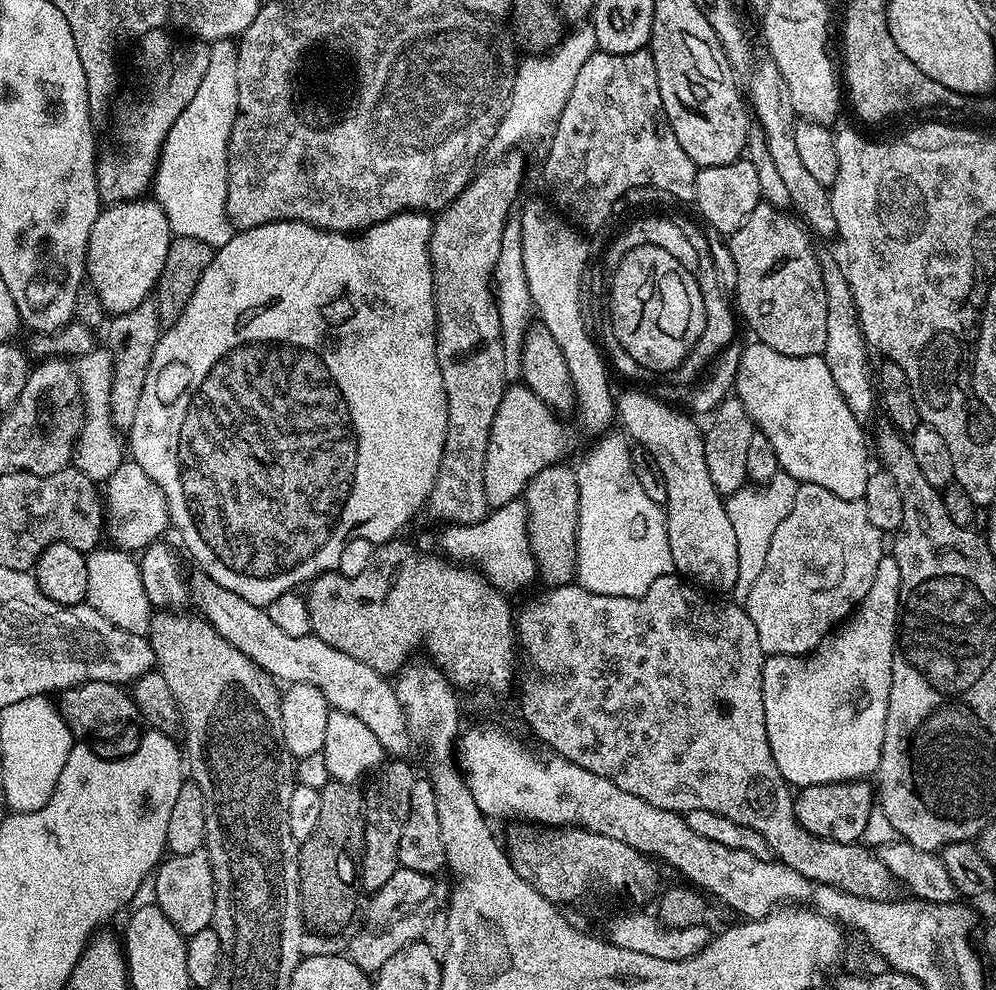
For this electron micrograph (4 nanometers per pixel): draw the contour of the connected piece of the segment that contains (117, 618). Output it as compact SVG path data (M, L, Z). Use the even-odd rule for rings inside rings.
M101 546L87 553L87 558L87 604L122 630L147 633L148 621L153 615L154 607L148 601L146 590L143 589L142 574L137 557L115 546Z

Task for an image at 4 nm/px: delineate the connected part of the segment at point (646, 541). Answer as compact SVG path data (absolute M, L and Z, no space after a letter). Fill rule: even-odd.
M608 430L584 456L581 464L575 465L578 478L578 530L576 531L575 579L586 590L599 596L641 596L659 576L673 571L670 545L667 541L665 509L650 502L638 474L634 474L630 440L623 431Z

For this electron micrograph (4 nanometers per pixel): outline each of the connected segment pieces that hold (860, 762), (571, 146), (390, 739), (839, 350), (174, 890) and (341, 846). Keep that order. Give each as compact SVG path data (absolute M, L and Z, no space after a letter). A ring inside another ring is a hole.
M885 554L878 562L878 574L874 574L874 582L870 582L870 590L866 590L866 598L856 611L843 624L832 629L826 639L808 653L807 656L768 656L762 666L762 702L766 710L766 738L770 738L770 754L774 754L774 762L778 762L778 770L789 785L797 789L809 788L815 784L833 784L843 780L862 780L879 769L882 754L882 738L886 730L886 710L890 702L890 678L892 677L892 656L896 653L898 635L898 615L900 612L900 583L902 574L898 574L898 562L890 554Z
M597 50L593 52L590 58L586 58L586 63L582 66L582 70L578 70L578 78L574 78L574 90L570 90L570 98L566 102L562 114L556 119L556 123L550 133L551 140L552 145L548 148L548 157L544 160L544 184L548 187L549 194L552 195L550 197L551 203L577 229L583 230L585 233L598 231L611 218L612 207L618 202L620 204L625 199L627 192L632 188L658 187L661 190L668 191L673 201L676 202L679 202L679 200L692 202L696 199L696 174L698 165L690 158L690 154L686 154L682 150L678 138L672 133L672 128L668 125L668 116L664 112L662 94L658 86L658 70L654 66L654 58L651 51L645 50L642 52L631 52L630 54L610 54L609 52Z
M196 570L193 573L193 576L191 573L186 580L191 601L196 602L200 607L198 610L203 619L211 624L212 629L218 635L226 638L226 642L230 642L230 646L242 650L242 654L249 656L260 669L285 685L309 684L322 690L329 709L345 712L358 718L360 722L364 722L378 738L385 753L396 758L405 755L404 751L408 748L410 733L404 719L404 707L398 702L395 687L385 677L381 676L379 672L370 670L370 666L366 666L366 662L358 662L358 658L350 658L350 654L342 654L342 650L334 650L334 646L326 646L326 642L322 642L322 638L314 635L294 637L286 634L274 624L270 614L261 605L246 602L246 598L234 594L234 590L226 590L222 586L218 586L218 582L214 582L214 578L210 578L205 572Z
M819 253L822 270L822 286L826 286L826 350L824 361L830 366L830 374L834 378L834 386L838 386L838 394L850 406L850 414L862 426L867 425L872 411L878 408L878 388L874 383L874 364L868 361L870 349L864 340L862 326L858 318L858 310L854 302L854 294L848 285L845 269L830 253Z
M207 851L169 855L154 873L156 905L185 938L209 927L214 914L214 874Z
M329 779L328 785L320 789L322 798L322 811L318 817L318 826L314 826L314 834L300 844L300 910L304 914L304 923L309 929L316 932L340 932L352 920L356 912L356 892L358 893L358 869L360 855L364 853L364 794L356 784L344 784L341 781Z

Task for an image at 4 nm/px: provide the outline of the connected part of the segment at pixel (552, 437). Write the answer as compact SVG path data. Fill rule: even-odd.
M523 383L505 387L502 402L498 402L498 410L494 414L494 426L490 426L490 442L486 446L486 470L482 474L482 482L486 486L486 502L489 509L504 508L508 504L519 501L525 488L538 474L538 470L546 470L546 466L559 464L568 452L568 432L559 415L548 407L538 394L525 388Z

